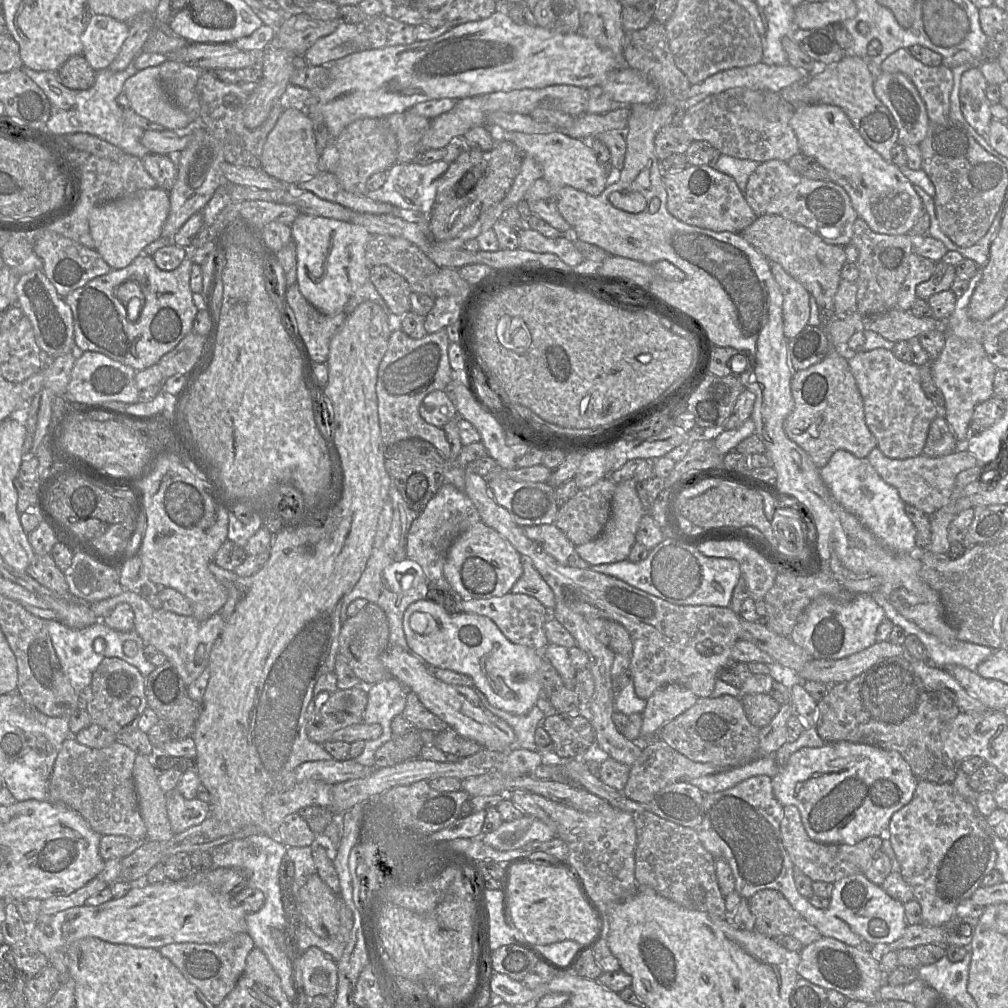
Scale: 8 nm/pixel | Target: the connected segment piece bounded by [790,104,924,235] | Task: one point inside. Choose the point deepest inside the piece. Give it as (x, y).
(881, 195)

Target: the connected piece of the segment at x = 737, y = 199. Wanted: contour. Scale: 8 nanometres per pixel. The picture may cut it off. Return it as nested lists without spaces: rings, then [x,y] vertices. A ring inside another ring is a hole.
[[[688,165],[679,172],[665,172],[663,183],[669,213],[686,224],[715,232],[741,234],[758,217],[748,205],[734,178],[711,166]]]

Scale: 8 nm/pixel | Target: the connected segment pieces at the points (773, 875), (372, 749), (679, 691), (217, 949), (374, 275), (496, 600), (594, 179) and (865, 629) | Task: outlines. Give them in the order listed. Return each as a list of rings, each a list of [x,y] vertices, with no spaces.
[[[759,775],[746,779],[727,790],[705,794],[702,803],[702,821],[694,830],[704,848],[714,859],[723,858],[729,864],[735,881],[735,891],[741,898],[749,899],[763,889],[777,890],[802,918],[817,928],[821,936],[835,938],[849,946],[871,949],[871,945],[854,933],[846,922],[830,913],[828,909],[815,908],[807,898],[799,894],[793,879],[794,865],[781,840],[780,822],[782,817],[783,806],[774,796],[771,778]]]
[[[386,677],[368,686],[367,694],[368,703],[364,711],[363,723],[380,724],[382,734],[375,740],[365,741],[364,749],[355,761],[365,766],[373,766],[376,750],[392,739],[391,723],[394,717],[402,715],[408,690],[394,677]]]
[[[667,684],[657,689],[646,701],[640,735],[652,739],[661,727],[691,708],[698,697],[680,684]]]
[[[239,933],[227,941],[217,944],[172,943],[159,948],[159,951],[214,1006],[218,1006],[236,986],[244,972],[246,959],[254,947],[254,942],[248,933]]]
[[[377,265],[370,268],[369,279],[396,318],[411,310],[410,286],[399,274],[388,266]]]
[[[510,592],[490,599],[461,600],[460,605],[461,612],[474,613],[491,619],[513,644],[527,646],[536,651],[543,651],[549,644],[544,632],[544,623],[550,616],[550,611],[534,597]]]
[[[561,131],[548,134],[499,132],[499,137],[514,143],[524,156],[534,158],[543,169],[543,179],[552,190],[571,186],[592,196],[599,196],[607,186],[608,166],[601,164],[588,140],[574,139]]]
[[[856,594],[850,602],[838,602],[831,597],[820,596],[800,615],[789,638],[812,659],[836,660],[873,645],[876,642],[877,629],[885,619],[884,609],[871,594]]]

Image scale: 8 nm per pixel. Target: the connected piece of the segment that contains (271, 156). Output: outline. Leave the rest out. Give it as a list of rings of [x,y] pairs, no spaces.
[[[293,106],[283,108],[264,142],[260,161],[261,170],[285,185],[305,182],[318,174],[319,155],[316,150],[313,123],[302,108]]]

